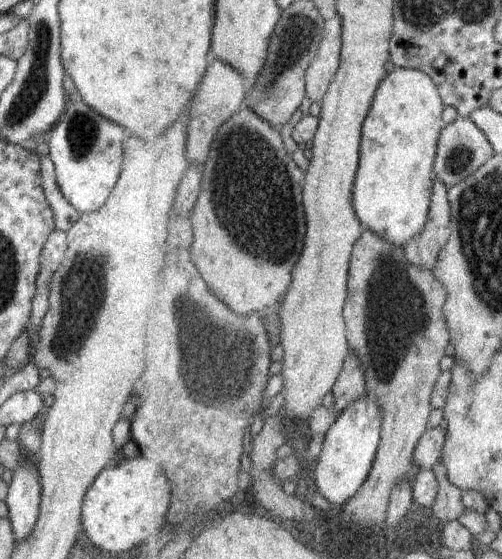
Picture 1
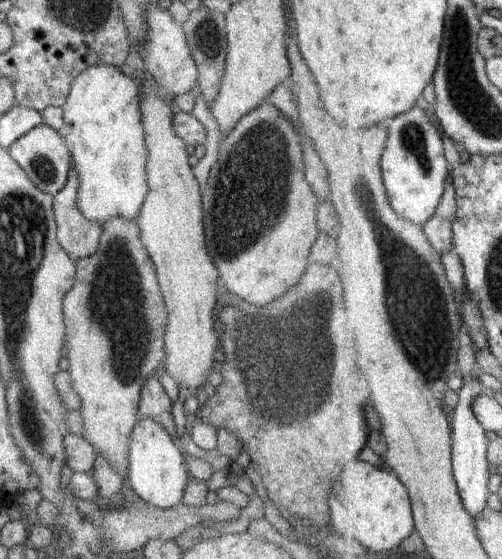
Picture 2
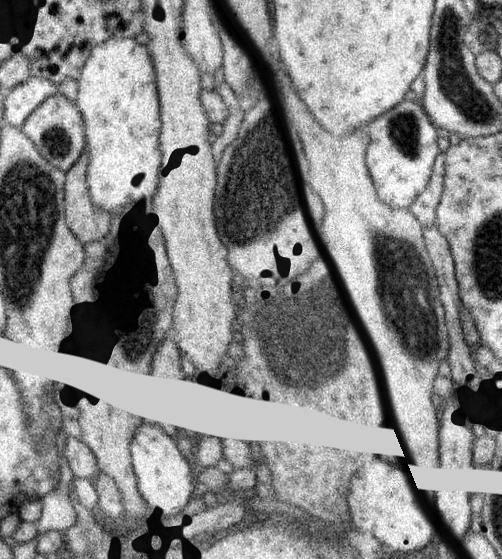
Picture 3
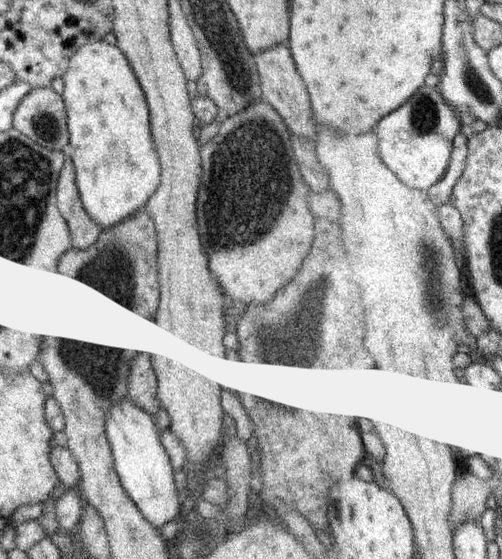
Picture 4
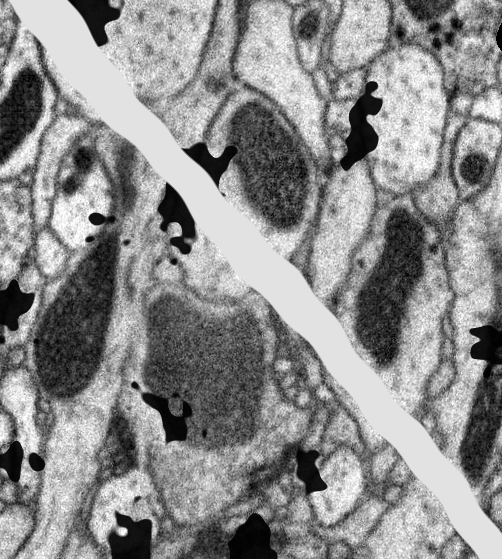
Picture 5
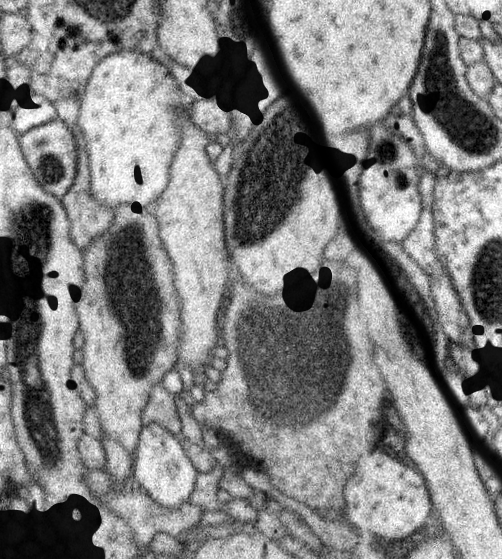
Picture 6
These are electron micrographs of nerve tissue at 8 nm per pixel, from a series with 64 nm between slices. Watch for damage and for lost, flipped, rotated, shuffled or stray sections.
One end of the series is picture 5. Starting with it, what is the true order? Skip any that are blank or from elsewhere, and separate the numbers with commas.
5, 6, 2, 3, 1, 4

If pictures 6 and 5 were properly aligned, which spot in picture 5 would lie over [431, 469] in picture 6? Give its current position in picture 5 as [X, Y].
[81, 486]

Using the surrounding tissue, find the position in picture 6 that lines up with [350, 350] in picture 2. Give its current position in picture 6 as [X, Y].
[363, 344]

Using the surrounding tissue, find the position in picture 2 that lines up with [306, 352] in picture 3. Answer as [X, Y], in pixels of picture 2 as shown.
[288, 381]

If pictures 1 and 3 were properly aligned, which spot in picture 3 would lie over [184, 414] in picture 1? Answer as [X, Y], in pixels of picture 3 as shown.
[337, 387]

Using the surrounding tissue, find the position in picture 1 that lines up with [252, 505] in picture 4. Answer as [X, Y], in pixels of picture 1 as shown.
[244, 486]

